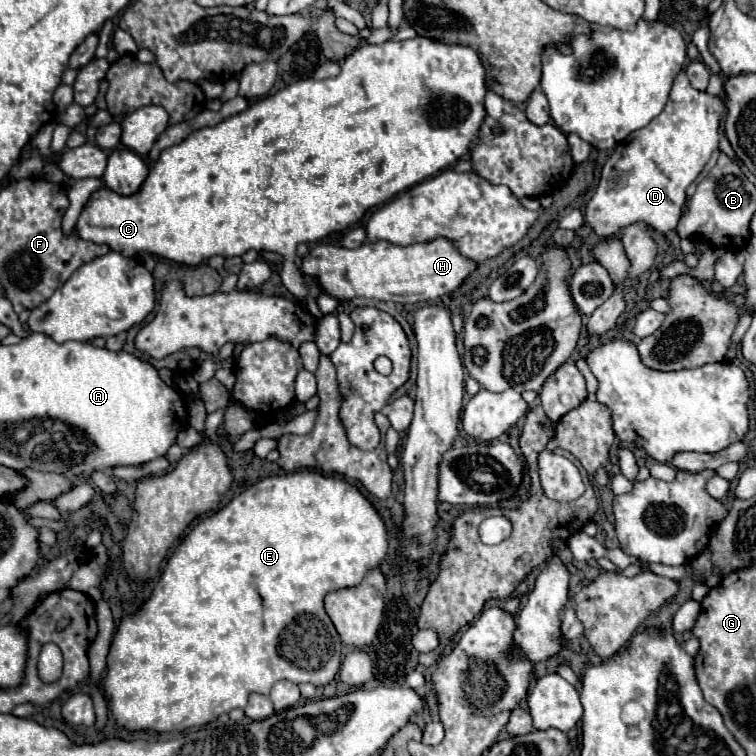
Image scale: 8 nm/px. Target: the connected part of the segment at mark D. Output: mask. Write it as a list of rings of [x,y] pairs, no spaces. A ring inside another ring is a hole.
[[[681,71],[673,83],[665,109],[649,125],[633,131],[625,141],[621,141],[611,159],[603,165],[595,195],[591,197],[585,209],[585,219],[595,231],[595,235],[601,239],[611,239],[633,223],[645,223],[647,229],[657,233],[673,231],[681,217],[681,205],[685,203],[687,187],[699,177],[711,153],[719,147],[719,125],[723,117],[725,103],[719,97],[693,89],[685,71]]]

